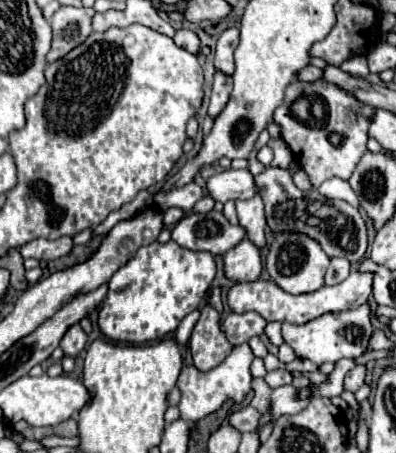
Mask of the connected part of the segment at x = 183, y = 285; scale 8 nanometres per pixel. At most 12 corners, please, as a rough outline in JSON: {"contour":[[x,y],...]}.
{"contour":[[140,247],[108,281],[114,341],[172,333],[206,299],[210,253]]}

